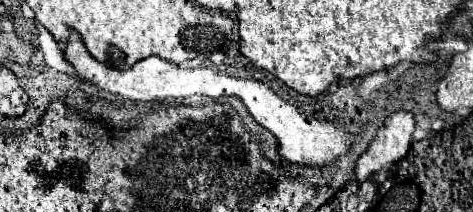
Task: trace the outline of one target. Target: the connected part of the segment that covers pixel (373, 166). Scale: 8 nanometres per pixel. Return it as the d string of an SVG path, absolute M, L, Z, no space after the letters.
M408 111L392 113L376 131L374 139L368 143L368 149L356 161L356 179L364 181L370 175L378 173L384 165L400 161L412 141L414 133L414 115Z

